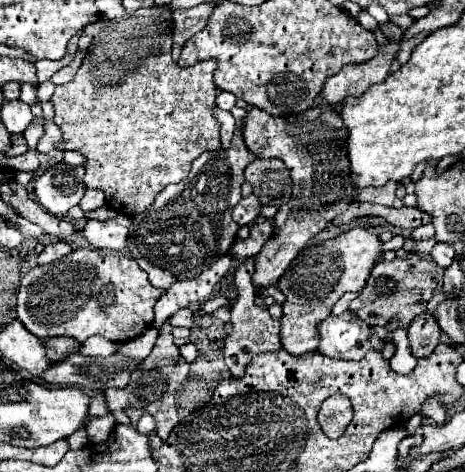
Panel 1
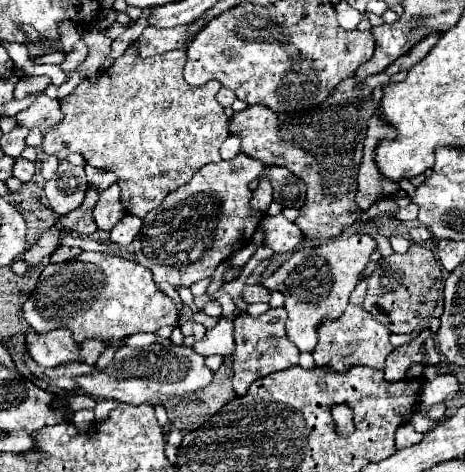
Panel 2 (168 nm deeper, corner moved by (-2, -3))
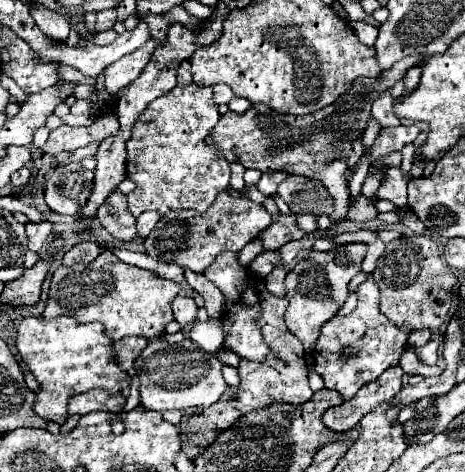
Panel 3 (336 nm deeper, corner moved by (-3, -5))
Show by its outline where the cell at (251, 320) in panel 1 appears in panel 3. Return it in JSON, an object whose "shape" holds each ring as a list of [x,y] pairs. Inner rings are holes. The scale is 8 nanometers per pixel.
{"shape":[[[268,291],[260,294],[263,316],[259,320],[263,328],[265,344],[269,346],[271,354],[265,362],[251,362],[241,360],[239,364],[239,376],[241,384],[237,388],[235,408],[243,414],[255,412],[257,408],[267,408],[269,404],[291,404],[301,406],[313,398],[313,390],[309,388],[307,372],[305,372],[305,350],[303,344],[289,332],[289,328],[283,322],[283,314],[287,310],[287,298],[285,296],[273,296]]]}

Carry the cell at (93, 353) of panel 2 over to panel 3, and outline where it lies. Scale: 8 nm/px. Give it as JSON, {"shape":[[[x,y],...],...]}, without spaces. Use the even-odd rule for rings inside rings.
{"shape":[[[127,336],[127,338],[121,338],[119,342],[113,344],[117,356],[119,356],[119,366],[125,368],[129,374],[135,374],[137,368],[135,368],[135,360],[139,358],[139,354],[143,352],[143,348],[147,346],[147,338],[141,338],[141,336]]]}

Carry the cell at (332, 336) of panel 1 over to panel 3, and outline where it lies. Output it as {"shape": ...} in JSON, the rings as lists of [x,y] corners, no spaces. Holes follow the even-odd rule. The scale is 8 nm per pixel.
{"shape":[[[373,274],[357,288],[357,308],[349,316],[333,316],[323,328],[313,348],[315,372],[325,380],[329,390],[339,392],[345,400],[351,400],[361,386],[377,380],[387,368],[397,366],[401,354],[407,350],[407,338],[413,330],[397,328],[379,310],[379,288]]]}

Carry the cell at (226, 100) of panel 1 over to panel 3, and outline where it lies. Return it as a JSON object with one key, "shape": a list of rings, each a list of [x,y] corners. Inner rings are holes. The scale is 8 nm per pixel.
{"shape":[[[217,84],[217,86],[213,86],[213,90],[215,90],[215,102],[217,104],[227,104],[233,98],[233,90],[225,84]]]}

